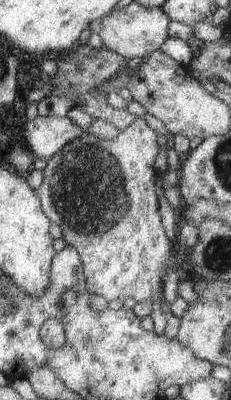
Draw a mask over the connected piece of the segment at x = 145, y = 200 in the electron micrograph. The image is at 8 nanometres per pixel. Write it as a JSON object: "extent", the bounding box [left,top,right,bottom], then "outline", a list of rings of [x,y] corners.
{"extent":[36,118,173,334],"outline":[[[137,118],[133,125],[122,130],[117,139],[101,139],[96,135],[91,135],[89,132],[86,132],[83,137],[71,141],[71,143],[68,143],[61,151],[59,151],[59,153],[56,153],[47,161],[44,173],[45,181],[36,192],[38,193],[38,196],[42,198],[43,211],[54,220],[57,220],[57,217],[61,217],[59,223],[61,223],[63,231],[77,231],[77,235],[71,233],[71,235],[64,235],[63,239],[67,242],[67,245],[75,246],[82,257],[84,270],[86,271],[85,284],[87,285],[90,294],[98,294],[106,299],[106,301],[115,299],[124,301],[133,298],[136,302],[153,302],[153,311],[151,312],[151,317],[154,320],[155,326],[153,331],[157,334],[165,334],[168,325],[168,311],[163,309],[163,287],[165,287],[165,279],[167,273],[169,273],[169,260],[172,258],[173,240],[167,237],[167,231],[165,231],[165,227],[163,227],[163,221],[161,221],[163,217],[161,217],[161,213],[159,213],[159,205],[161,205],[161,203],[159,203],[157,187],[155,187],[155,179],[157,179],[157,171],[155,171],[157,162],[155,161],[155,157],[157,157],[157,153],[159,153],[159,137],[159,133],[157,133],[155,129],[151,129],[151,127],[147,125],[147,121],[141,118]]]}

